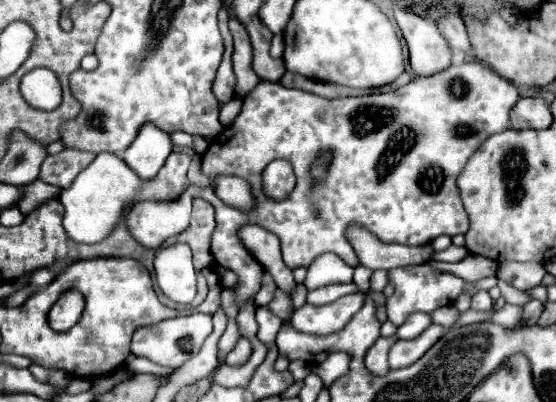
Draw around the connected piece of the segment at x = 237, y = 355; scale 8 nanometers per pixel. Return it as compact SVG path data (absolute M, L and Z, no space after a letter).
M240 339L236 343L236 347L226 355L226 363L228 365L242 365L252 353L252 347L250 347L250 341L248 339Z

